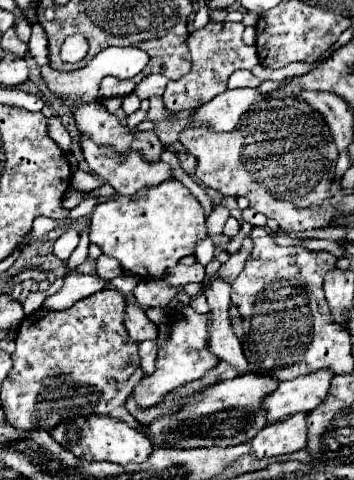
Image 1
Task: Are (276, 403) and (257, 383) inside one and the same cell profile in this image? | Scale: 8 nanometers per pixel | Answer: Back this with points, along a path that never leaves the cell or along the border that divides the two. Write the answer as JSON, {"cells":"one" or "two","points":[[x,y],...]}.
{"cells":"two","points":[[268,425],[265,410],[263,410],[263,402],[271,394],[275,393],[275,390],[279,387],[280,381]]}

